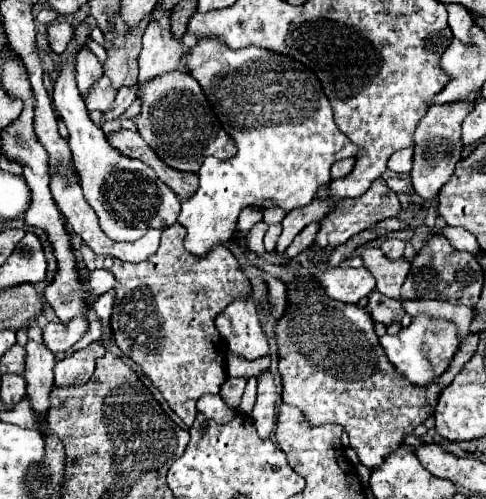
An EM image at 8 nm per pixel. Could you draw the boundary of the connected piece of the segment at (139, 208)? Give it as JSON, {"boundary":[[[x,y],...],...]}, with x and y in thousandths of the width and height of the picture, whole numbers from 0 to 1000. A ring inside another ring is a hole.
{"boundary":[[[177,34],[173,42],[160,46],[152,62],[156,90],[123,138],[119,162],[111,170],[107,206],[140,255],[148,327],[160,347],[173,395],[206,439],[210,463],[235,483],[280,483],[296,475],[309,455],[342,459],[358,451],[370,431],[370,399],[354,387],[354,379],[346,379],[346,371],[337,371],[337,363],[321,355],[313,335],[272,315],[255,315],[243,299],[230,299],[230,291],[222,291],[214,263],[189,246],[173,198],[165,194],[156,174],[156,138],[152,138],[156,110],[165,106],[165,98],[181,98],[185,50],[189,38]]]}

